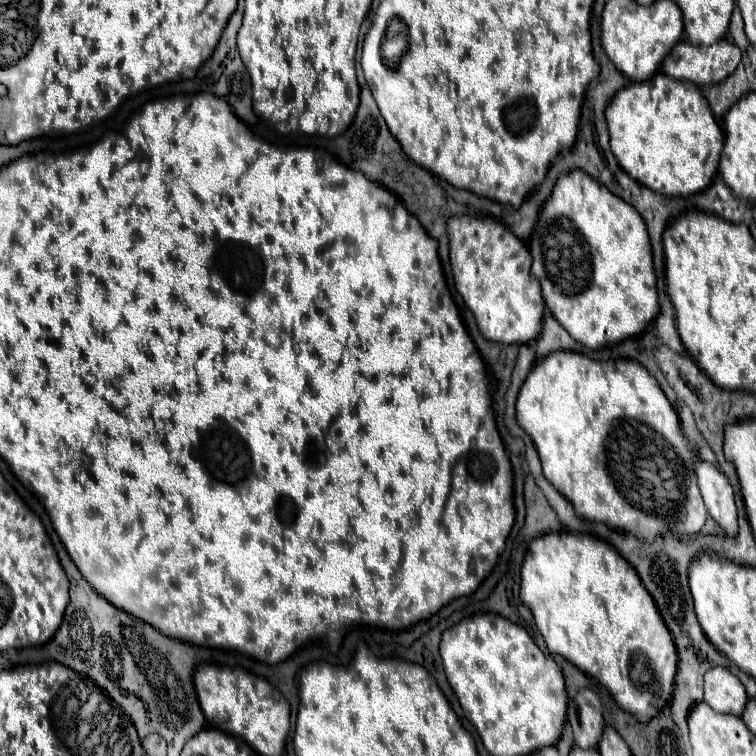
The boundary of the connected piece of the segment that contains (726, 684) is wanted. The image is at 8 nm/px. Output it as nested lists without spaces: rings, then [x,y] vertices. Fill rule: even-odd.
[[[715,666],[705,672],[705,702],[719,714],[741,716],[747,694],[735,674],[723,666]]]

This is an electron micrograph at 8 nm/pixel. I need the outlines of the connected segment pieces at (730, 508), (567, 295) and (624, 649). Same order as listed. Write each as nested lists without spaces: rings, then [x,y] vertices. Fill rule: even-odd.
[[[697,460],[693,464],[693,472],[697,476],[697,486],[703,494],[705,506],[709,514],[717,520],[717,524],[725,530],[725,534],[737,534],[737,508],[733,502],[733,490],[727,482],[725,474],[711,462]]]
[[[583,170],[561,174],[551,196],[543,204],[537,224],[527,240],[533,256],[531,276],[539,280],[543,300],[559,324],[583,346],[597,350],[609,344],[619,344],[645,330],[649,320],[657,316],[659,298],[655,288],[655,272],[651,262],[651,244],[639,212],[593,180]]]
[[[565,530],[535,538],[527,548],[521,568],[521,602],[531,610],[549,652],[563,656],[581,672],[595,676],[611,692],[619,708],[639,720],[649,720],[657,714],[657,708],[661,710],[669,702],[677,672],[673,638],[637,572],[611,544],[591,534]]]

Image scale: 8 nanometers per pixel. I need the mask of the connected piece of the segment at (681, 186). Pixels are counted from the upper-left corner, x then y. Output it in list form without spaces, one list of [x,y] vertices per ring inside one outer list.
[[[663,72],[643,82],[629,82],[613,96],[605,118],[617,162],[639,184],[665,196],[691,196],[711,184],[723,148],[723,130],[695,84],[673,80]]]

